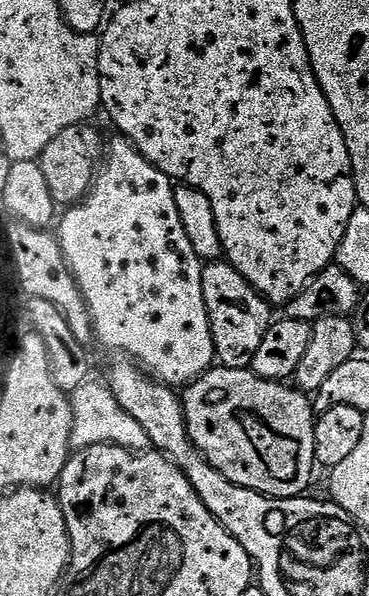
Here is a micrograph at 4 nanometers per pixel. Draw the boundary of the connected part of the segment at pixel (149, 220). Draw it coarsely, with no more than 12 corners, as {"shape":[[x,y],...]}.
{"shape":[[122,135],[57,236],[156,381],[216,364],[176,186]]}

